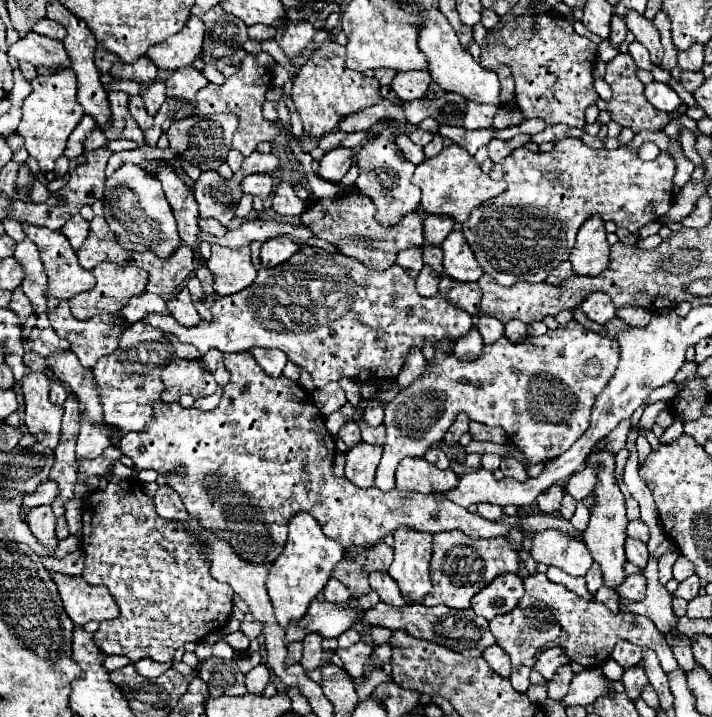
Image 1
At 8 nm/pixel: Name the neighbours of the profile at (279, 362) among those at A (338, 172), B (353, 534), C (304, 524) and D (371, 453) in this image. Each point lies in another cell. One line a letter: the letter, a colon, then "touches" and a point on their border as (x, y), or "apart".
A: apart
B: touches (261, 367)
C: apart
D: apart

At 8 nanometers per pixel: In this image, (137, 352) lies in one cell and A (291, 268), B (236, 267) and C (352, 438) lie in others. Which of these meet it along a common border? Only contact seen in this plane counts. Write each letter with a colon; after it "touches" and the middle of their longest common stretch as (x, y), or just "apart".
A: touches (174, 336)
B: apart
C: apart

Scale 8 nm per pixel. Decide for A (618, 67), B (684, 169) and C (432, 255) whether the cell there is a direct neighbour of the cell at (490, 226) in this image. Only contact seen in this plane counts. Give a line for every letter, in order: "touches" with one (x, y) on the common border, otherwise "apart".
A: touches (649, 130)
B: touches (674, 172)
C: apart

